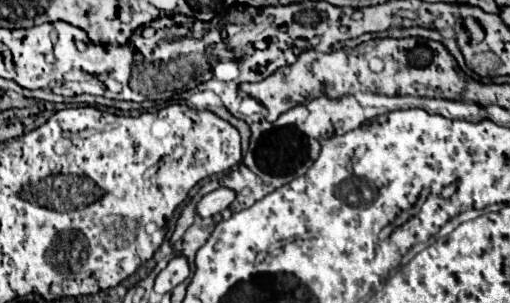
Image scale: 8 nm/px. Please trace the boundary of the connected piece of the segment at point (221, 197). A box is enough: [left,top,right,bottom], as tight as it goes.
[196,187,236,217]

